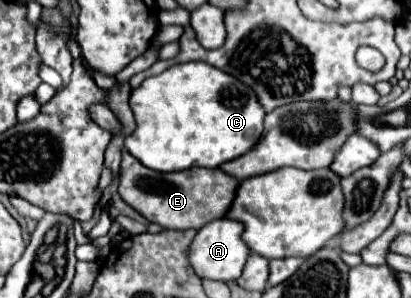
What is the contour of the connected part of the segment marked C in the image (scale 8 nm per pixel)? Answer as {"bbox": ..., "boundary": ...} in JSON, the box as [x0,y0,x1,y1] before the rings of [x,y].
{"bbox":[126,61,264,171],"boundary":[[[188,61],[168,67],[164,73],[144,79],[144,83],[132,91],[130,107],[136,119],[136,129],[126,137],[126,149],[146,167],[154,171],[182,171],[190,167],[220,167],[246,151],[250,151],[264,131],[264,107],[252,87],[244,85],[236,77],[208,65],[204,61]]]}

